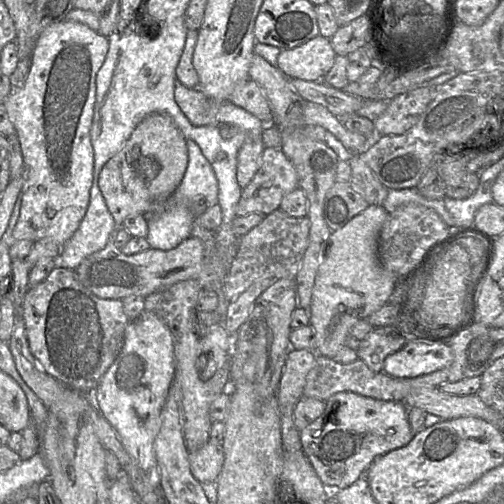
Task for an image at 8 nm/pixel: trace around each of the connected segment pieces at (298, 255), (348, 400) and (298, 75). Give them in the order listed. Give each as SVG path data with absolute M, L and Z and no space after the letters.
M278 209L265 215L263 221L240 237L238 251L232 260L224 283L225 297L234 301L253 283L264 277L295 279L309 245L310 220L294 217Z
M340 392L326 401L324 412L300 431L303 452L328 491L351 486L364 476L373 461L386 453L407 445L415 436L408 419L409 408L401 401L384 401L353 392Z
M321 36L291 49L283 49L277 68L289 79L322 81L336 59L330 39Z

